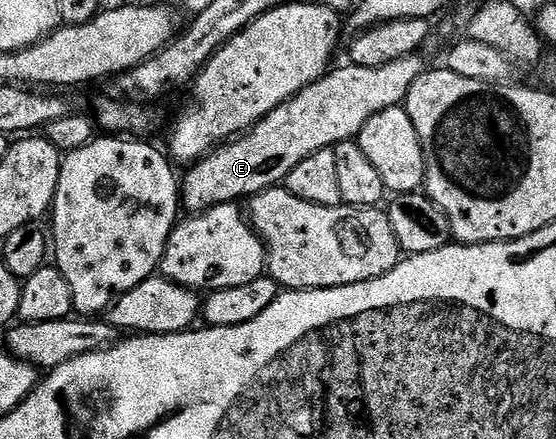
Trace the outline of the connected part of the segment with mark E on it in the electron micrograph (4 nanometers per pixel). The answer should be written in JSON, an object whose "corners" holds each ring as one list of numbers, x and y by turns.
{"corners":[[416,55,397,59,397,63,385,63,385,67,357,67,350,63,332,68,323,78,305,87,297,95,293,95,281,107,269,111,265,119,261,119,246,133,212,149,207,156,195,162,181,177,181,205,192,214,202,213,215,205,229,205,250,199,267,189,276,188,286,182,289,171,301,163,301,159,309,159,309,155,317,155,322,149,334,149,342,141,354,141,359,132,373,119,373,115,381,115,389,107,400,107,406,102,409,87,417,83,417,79,425,71,422,56]]}

